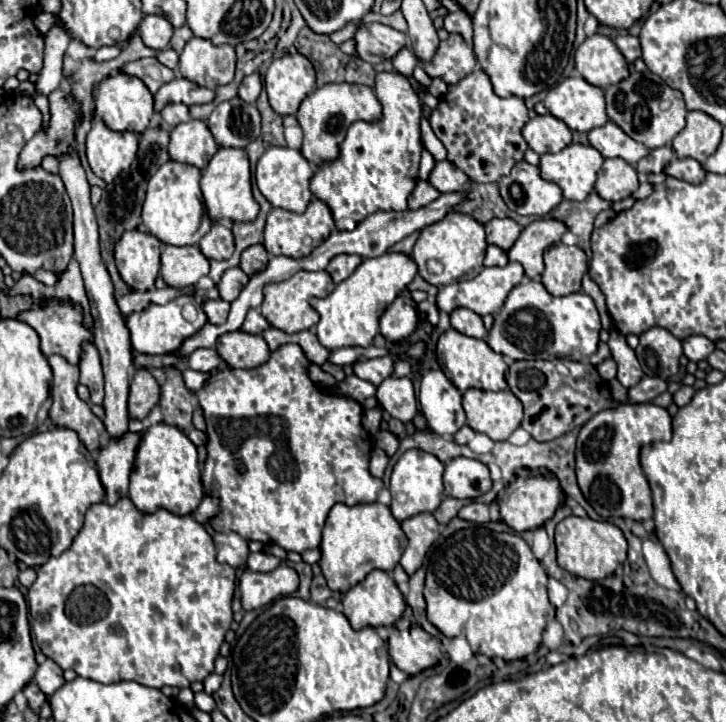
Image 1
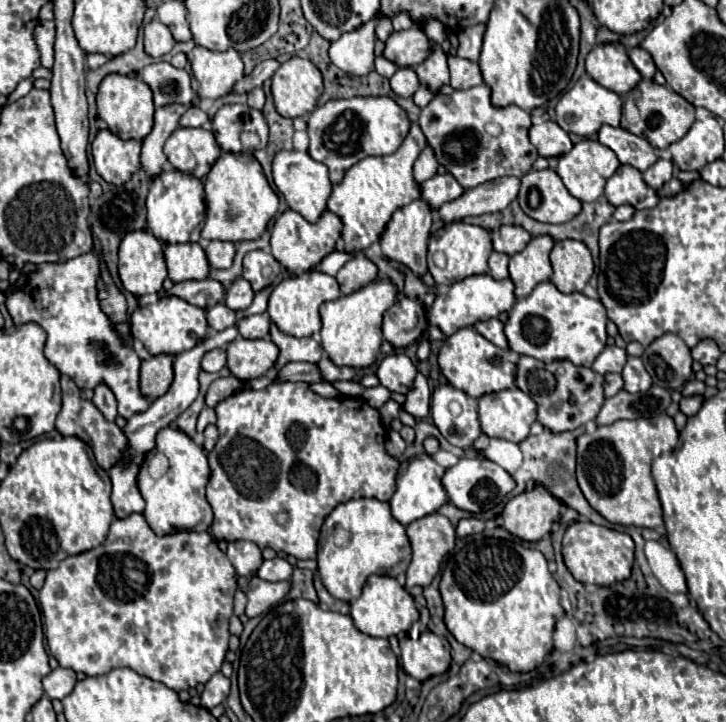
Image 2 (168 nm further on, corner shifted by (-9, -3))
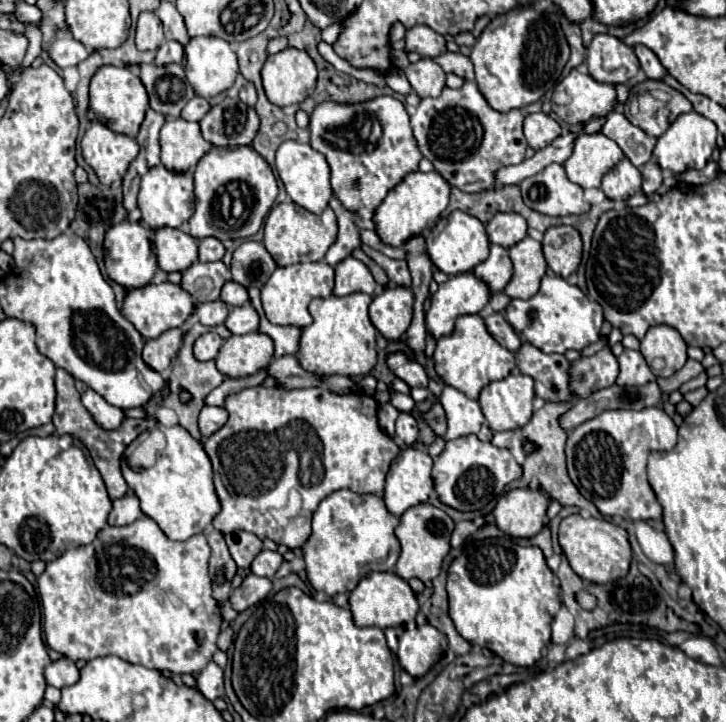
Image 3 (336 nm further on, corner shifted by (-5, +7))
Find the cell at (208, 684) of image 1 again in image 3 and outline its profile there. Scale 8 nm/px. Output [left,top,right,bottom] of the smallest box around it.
[197,663,225,701]

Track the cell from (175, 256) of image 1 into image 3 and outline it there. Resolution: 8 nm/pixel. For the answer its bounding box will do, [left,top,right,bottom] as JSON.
[153,229,197,273]

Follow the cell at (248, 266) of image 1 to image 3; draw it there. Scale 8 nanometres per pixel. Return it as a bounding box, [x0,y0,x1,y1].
[231,241,277,289]

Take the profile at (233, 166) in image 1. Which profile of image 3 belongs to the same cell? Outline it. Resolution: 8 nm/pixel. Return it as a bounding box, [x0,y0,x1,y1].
[189,147,277,241]

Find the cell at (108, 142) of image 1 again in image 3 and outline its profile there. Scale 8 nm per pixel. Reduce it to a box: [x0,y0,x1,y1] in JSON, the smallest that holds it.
[81,121,139,185]

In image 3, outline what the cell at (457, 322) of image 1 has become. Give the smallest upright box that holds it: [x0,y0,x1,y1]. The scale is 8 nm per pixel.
[485,313,521,351]

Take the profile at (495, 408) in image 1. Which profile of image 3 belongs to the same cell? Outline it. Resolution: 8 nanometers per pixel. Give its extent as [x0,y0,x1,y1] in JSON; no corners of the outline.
[479,375,533,431]

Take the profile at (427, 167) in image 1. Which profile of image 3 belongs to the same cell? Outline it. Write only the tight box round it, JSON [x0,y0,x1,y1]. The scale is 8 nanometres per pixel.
[309,95,423,229]

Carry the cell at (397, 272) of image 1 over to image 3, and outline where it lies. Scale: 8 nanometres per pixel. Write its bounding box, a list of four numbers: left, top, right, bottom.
[297,293,377,379]

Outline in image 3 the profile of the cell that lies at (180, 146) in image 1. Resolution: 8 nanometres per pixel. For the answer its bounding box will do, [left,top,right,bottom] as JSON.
[159,119,213,173]

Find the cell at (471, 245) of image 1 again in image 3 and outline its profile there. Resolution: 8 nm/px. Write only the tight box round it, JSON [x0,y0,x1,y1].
[425,211,489,275]

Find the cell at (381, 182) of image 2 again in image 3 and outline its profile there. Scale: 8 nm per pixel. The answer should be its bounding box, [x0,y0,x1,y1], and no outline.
[325,197,361,267]

